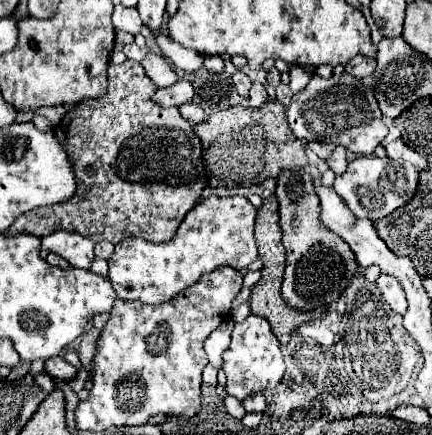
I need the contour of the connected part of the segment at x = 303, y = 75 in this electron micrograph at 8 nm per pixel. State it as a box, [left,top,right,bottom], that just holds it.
[289,67,309,93]

